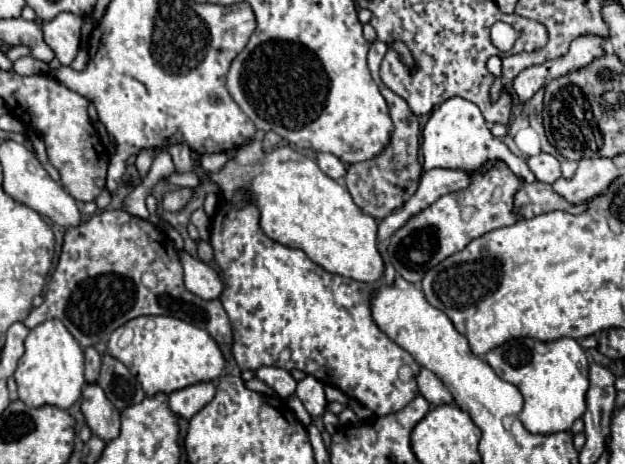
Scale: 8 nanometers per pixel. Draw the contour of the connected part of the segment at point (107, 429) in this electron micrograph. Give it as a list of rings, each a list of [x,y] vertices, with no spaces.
[[[85,383],[81,395],[81,411],[91,433],[103,441],[111,441],[119,435],[119,411],[103,395],[103,389],[97,383]]]

